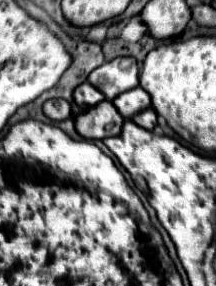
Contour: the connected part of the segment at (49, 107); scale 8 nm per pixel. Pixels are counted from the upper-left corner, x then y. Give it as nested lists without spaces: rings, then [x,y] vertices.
[[[47,100],[43,104],[43,112],[53,122],[61,122],[71,116],[71,104],[67,100]]]

